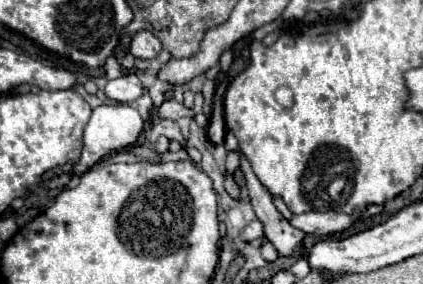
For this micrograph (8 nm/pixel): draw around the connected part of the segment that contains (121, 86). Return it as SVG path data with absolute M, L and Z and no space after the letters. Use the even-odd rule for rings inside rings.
M125 74L121 78L109 80L105 86L105 96L123 104L129 104L135 98L139 98L141 92L143 92L143 86L135 74Z

